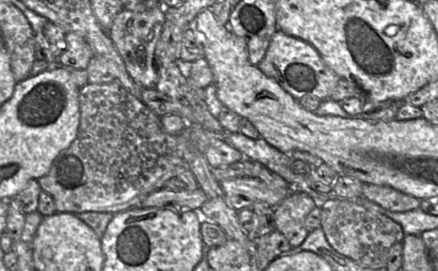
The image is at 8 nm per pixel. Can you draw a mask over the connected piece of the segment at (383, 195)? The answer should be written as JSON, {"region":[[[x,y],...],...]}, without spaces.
{"region":[[[364,183],[362,197],[392,212],[420,208],[421,200],[386,185]]]}

